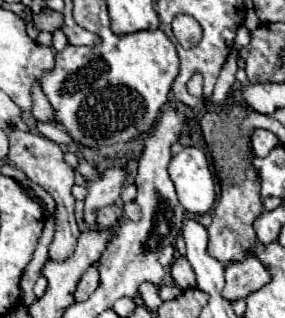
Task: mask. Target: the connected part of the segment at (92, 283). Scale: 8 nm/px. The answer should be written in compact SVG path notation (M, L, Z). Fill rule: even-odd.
M90 266L76 286L76 302L88 300L88 296L98 288L98 268Z

